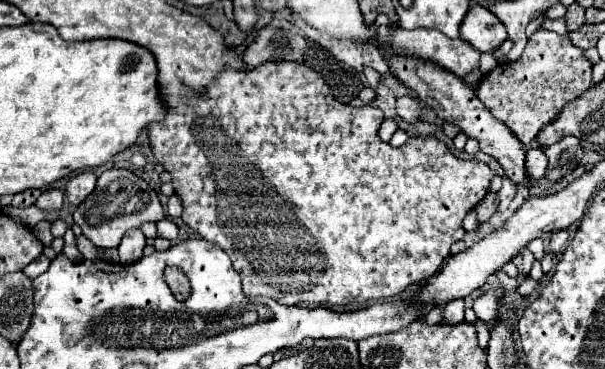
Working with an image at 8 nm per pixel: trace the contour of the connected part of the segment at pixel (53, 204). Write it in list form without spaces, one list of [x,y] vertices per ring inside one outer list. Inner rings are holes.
[[[46,189],[38,199],[36,199],[36,207],[38,209],[44,209],[44,211],[60,211],[62,209],[62,201],[64,201],[64,195],[62,191],[58,189]]]

